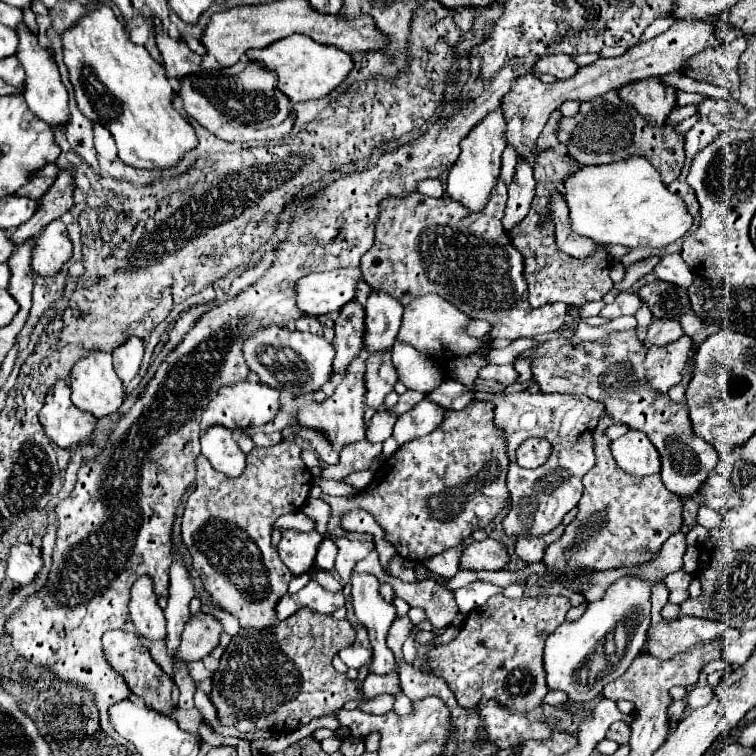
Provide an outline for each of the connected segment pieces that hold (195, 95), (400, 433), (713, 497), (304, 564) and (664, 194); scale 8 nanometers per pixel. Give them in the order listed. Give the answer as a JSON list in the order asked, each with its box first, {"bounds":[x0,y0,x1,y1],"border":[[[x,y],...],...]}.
[{"bounds":[180,62,294,142],"border":[[[256,62],[238,64],[234,68],[220,68],[220,70],[202,70],[200,74],[192,74],[182,78],[180,98],[184,100],[186,112],[198,120],[204,128],[208,128],[216,138],[226,142],[278,142],[290,134],[294,126],[294,110],[288,96],[284,96],[276,86],[276,76],[262,68]]]},{"bounds":[394,400,442,446],"border":[[[422,400],[410,412],[402,414],[394,424],[394,438],[402,446],[412,438],[432,432],[442,420],[442,408],[436,402]]]},{"bounds":[700,474,740,510],"border":[[[712,474],[706,480],[706,484],[700,490],[700,496],[708,502],[710,508],[716,508],[716,510],[740,506],[740,494],[736,494],[736,488],[732,486],[732,482],[720,474]]]},{"bounds":[278,530,324,576],"border":[[[286,530],[282,534],[282,540],[278,542],[280,560],[288,566],[288,570],[294,576],[306,574],[314,566],[316,550],[322,540],[324,540],[324,536],[318,534],[316,530],[314,532]]]},{"bounds":[564,156,692,248],"border":[[[640,156],[604,166],[582,166],[566,180],[564,188],[572,230],[580,236],[594,238],[600,244],[666,248],[682,238],[692,226],[692,216],[684,200],[672,194],[662,184],[658,170]]]}]

